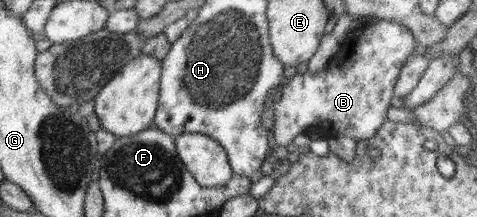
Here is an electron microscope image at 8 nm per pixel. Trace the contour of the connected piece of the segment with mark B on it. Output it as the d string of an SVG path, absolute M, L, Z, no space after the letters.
M374 19L351 29L326 69L297 73L281 85L278 96L269 104L274 112L274 141L281 148L286 147L311 125L330 127L332 133L356 141L374 137L387 120L396 80L416 46L413 33L398 22Z

